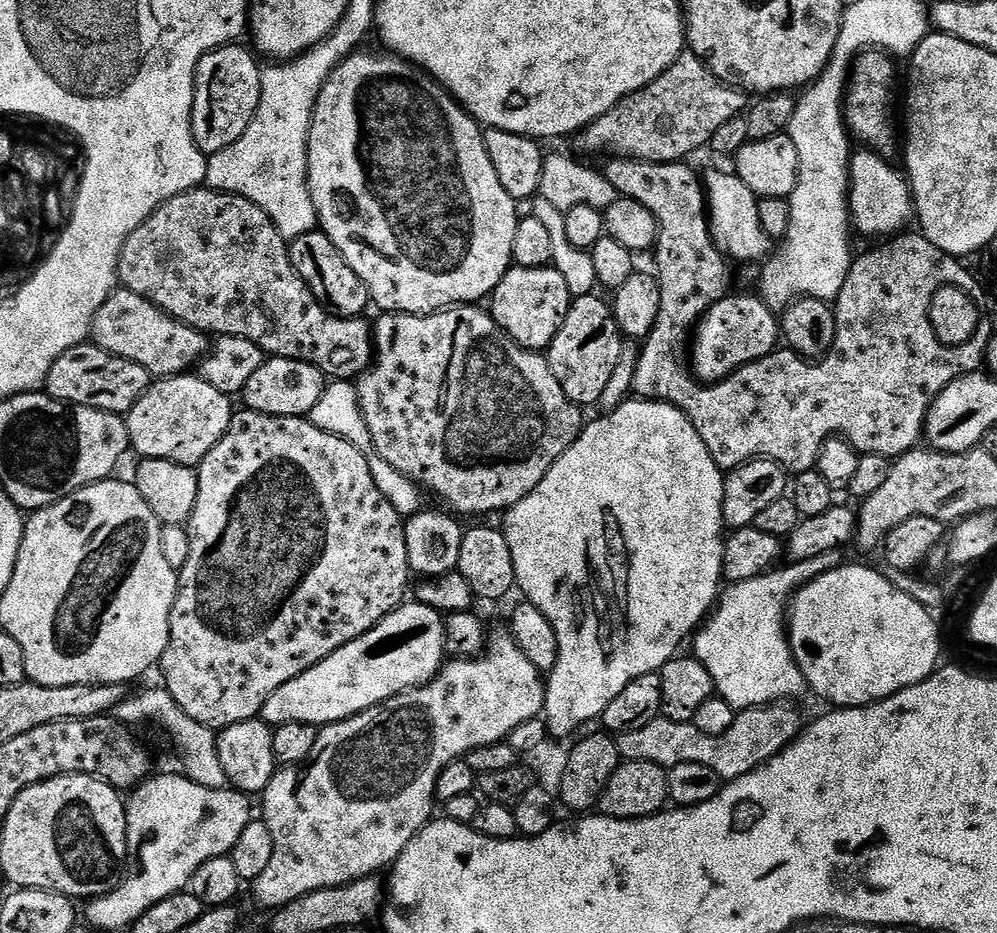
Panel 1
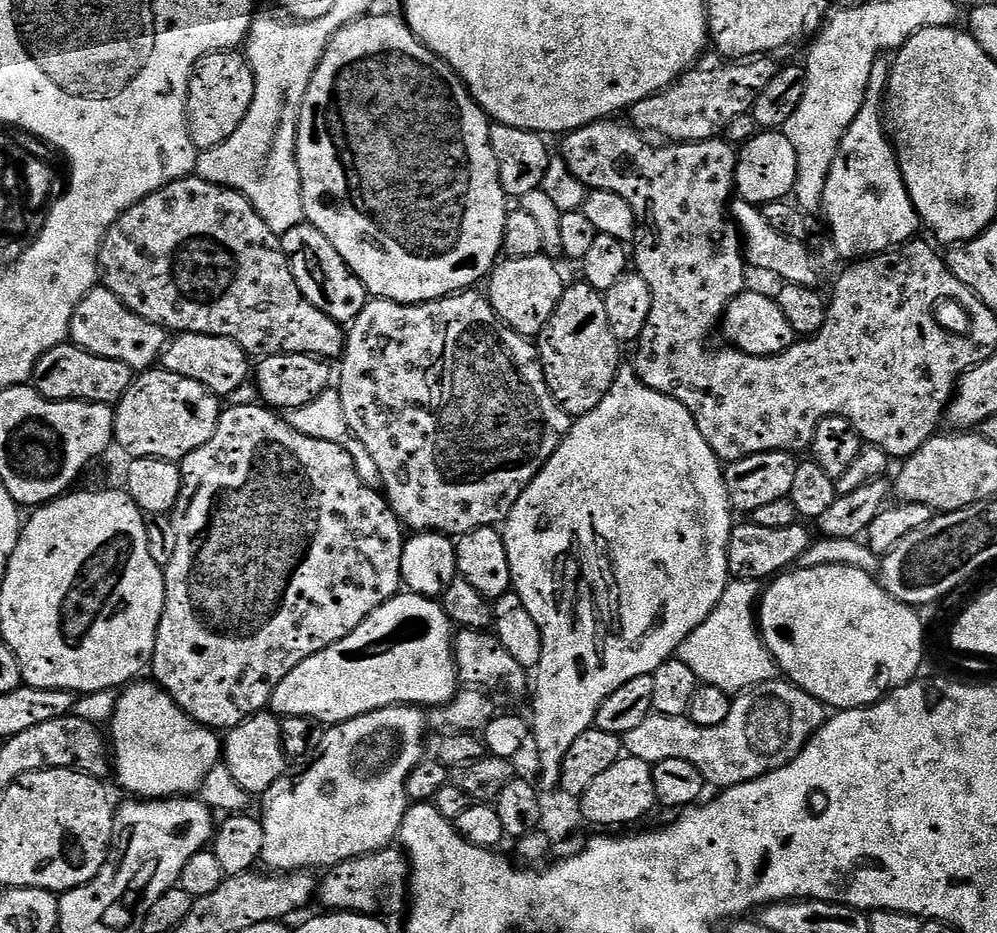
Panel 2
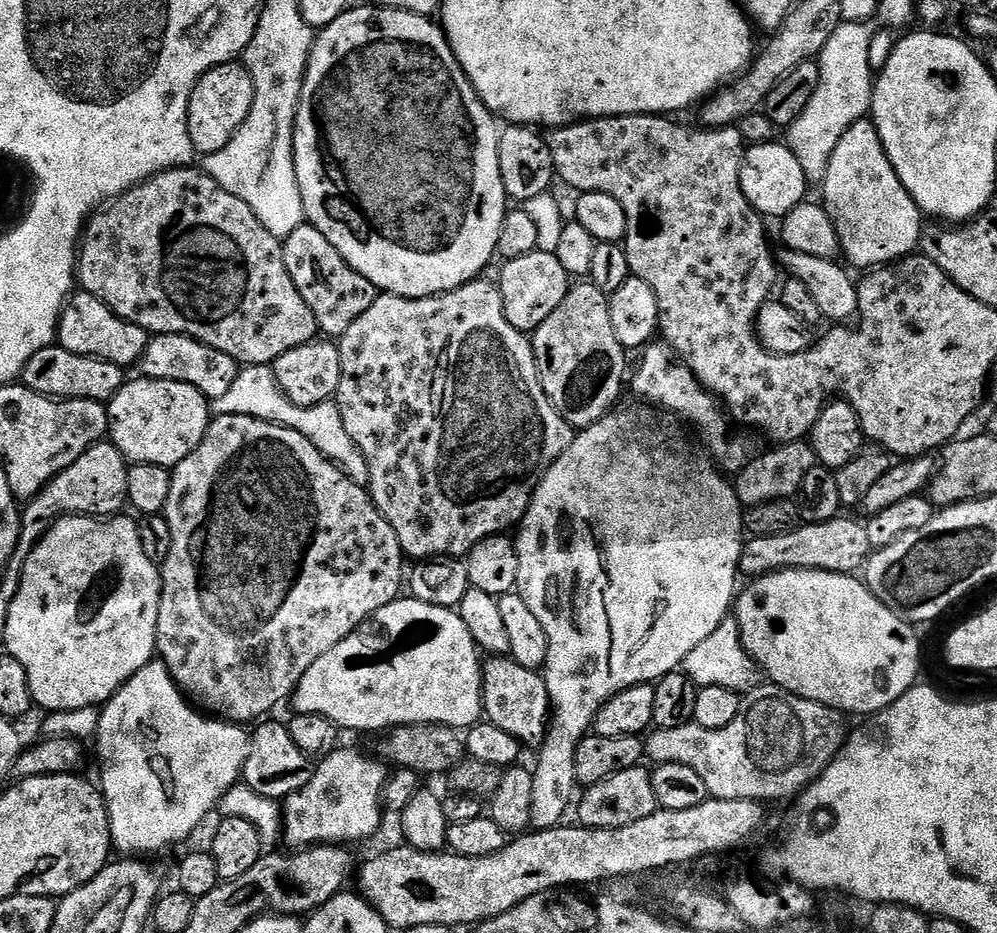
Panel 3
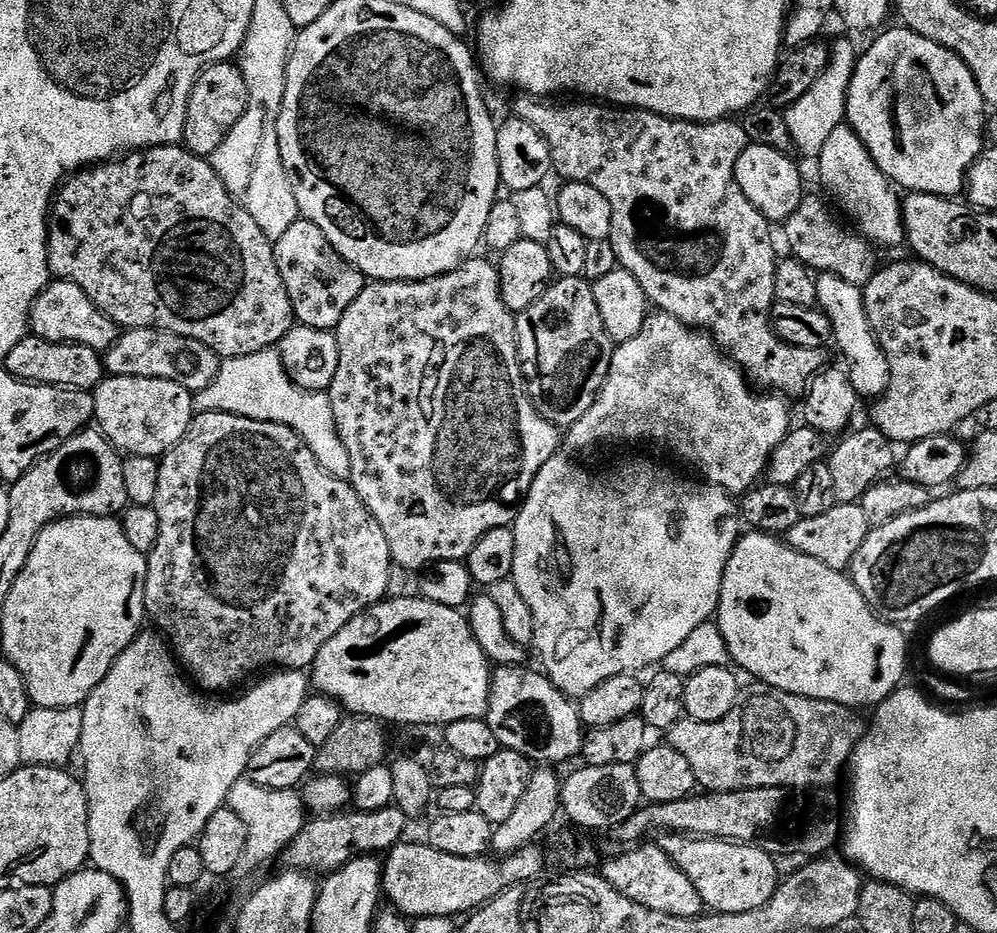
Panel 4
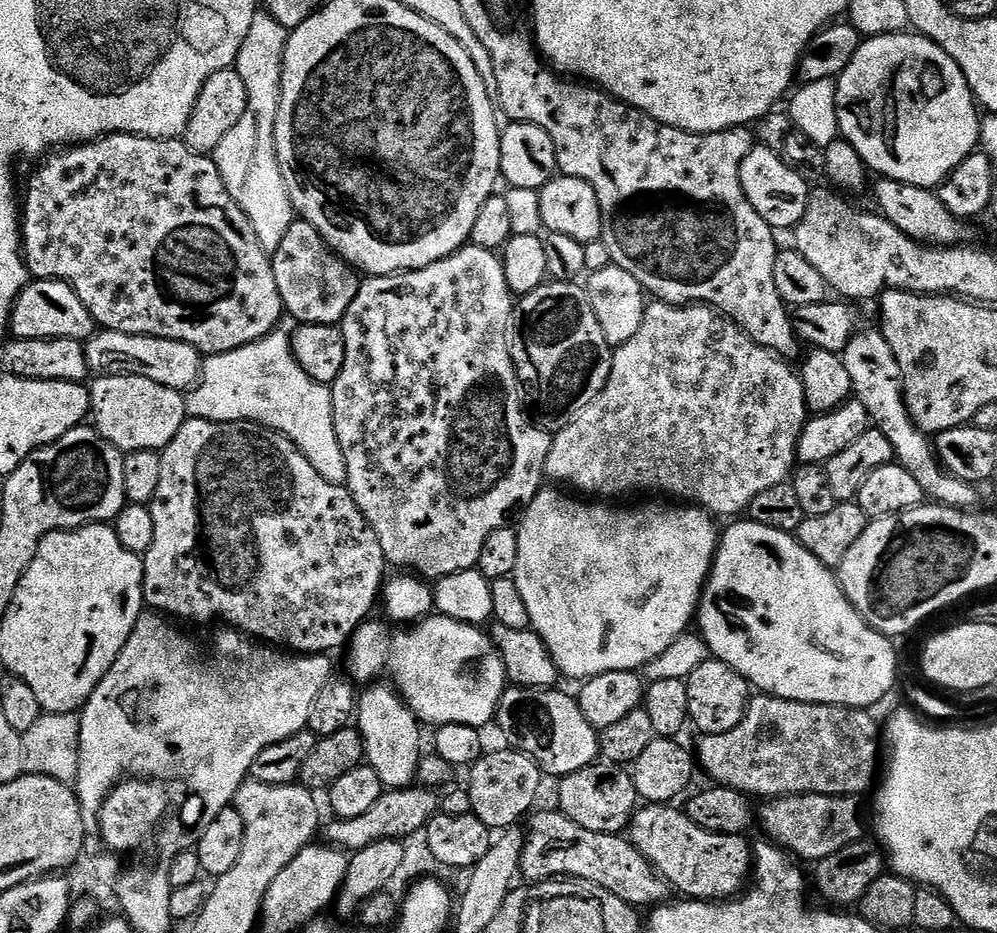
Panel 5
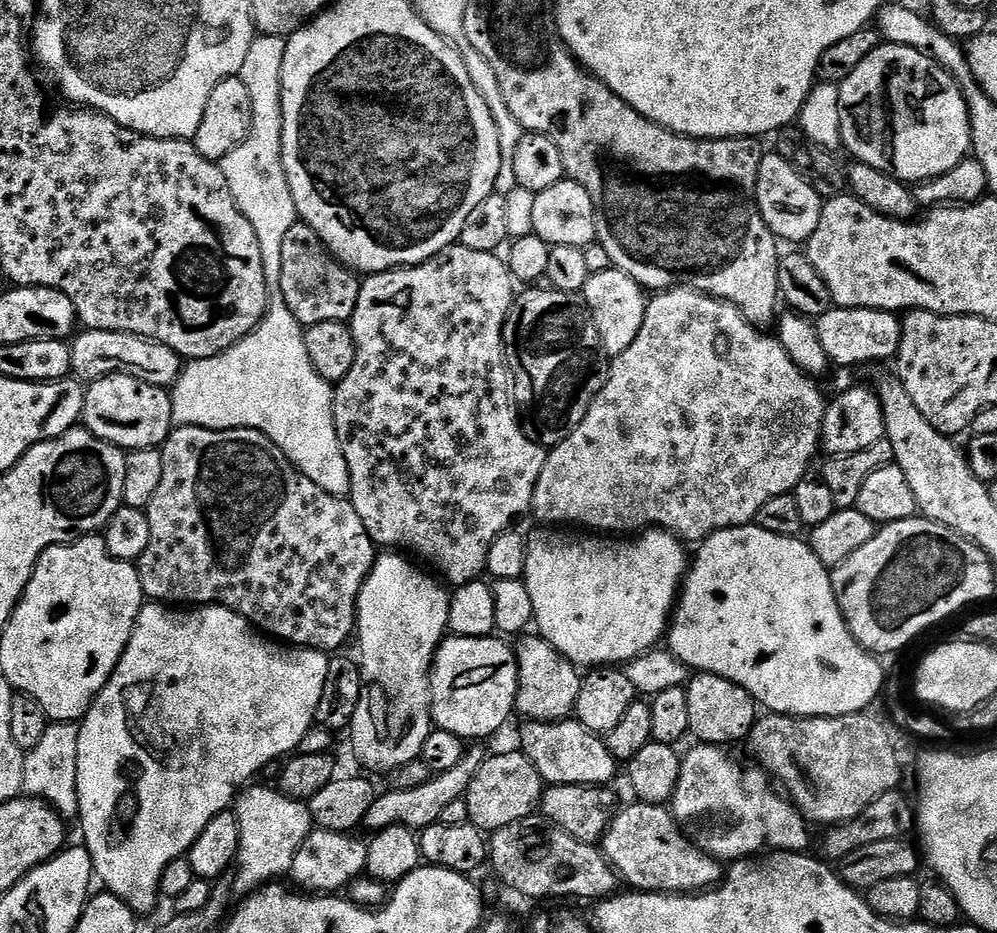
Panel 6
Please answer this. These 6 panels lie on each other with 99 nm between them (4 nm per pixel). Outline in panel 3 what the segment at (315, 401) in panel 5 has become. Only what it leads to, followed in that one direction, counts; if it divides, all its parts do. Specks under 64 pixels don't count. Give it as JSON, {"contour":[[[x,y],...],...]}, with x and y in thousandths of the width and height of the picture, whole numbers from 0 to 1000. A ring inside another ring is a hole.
{"contour":[[[268,390],[242,393],[239,405],[235,405],[235,414],[231,414],[231,418],[223,422],[223,427],[212,430],[211,437],[217,446],[250,446],[256,450],[266,450],[291,461],[299,461],[299,465],[311,469],[311,474],[315,474],[317,481],[328,493],[340,499],[355,518],[364,520],[369,518],[367,493],[359,482],[359,478],[355,478],[351,465],[347,465],[347,457],[343,457],[341,436],[333,429],[310,437],[295,435],[295,431],[291,431],[291,427],[283,422],[273,395]]]}

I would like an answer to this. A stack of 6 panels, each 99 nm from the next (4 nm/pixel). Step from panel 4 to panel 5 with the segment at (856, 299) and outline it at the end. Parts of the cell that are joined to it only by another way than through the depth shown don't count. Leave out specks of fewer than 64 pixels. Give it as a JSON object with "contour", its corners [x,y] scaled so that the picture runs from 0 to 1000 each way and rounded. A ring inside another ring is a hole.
{"contour":[[[860,355],[845,378],[847,391],[853,400],[853,409],[858,428],[865,431],[871,441],[871,449],[877,459],[893,472],[898,492],[921,516],[925,521],[928,533],[932,537],[946,540],[949,544],[964,547],[978,546],[980,525],[974,518],[963,516],[960,511],[952,509],[944,501],[940,492],[936,473],[924,463],[911,444],[907,434],[907,417],[903,409],[903,393],[901,384],[897,384],[897,375],[893,375],[893,367],[883,359],[882,355]]]}

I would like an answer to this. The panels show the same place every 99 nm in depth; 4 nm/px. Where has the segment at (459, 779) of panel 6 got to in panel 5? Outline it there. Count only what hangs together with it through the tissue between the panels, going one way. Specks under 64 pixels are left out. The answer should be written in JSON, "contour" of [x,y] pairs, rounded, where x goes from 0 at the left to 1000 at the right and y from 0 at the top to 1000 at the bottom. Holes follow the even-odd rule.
{"contour":[[[414,842],[404,847],[387,847],[367,872],[350,879],[330,878],[324,884],[323,896],[330,906],[340,907],[350,914],[361,912],[362,909],[371,907],[380,900],[408,901],[408,896],[416,892],[424,893],[434,875],[439,870],[439,853],[436,848],[422,842]]]}

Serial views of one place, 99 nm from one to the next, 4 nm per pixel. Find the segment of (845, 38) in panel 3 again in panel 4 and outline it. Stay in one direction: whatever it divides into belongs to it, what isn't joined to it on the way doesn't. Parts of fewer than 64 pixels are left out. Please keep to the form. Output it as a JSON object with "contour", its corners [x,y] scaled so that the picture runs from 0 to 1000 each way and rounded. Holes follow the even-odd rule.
{"contour":[[[851,43],[836,46],[834,54],[835,62],[824,84],[816,88],[816,93],[807,104],[785,117],[788,135],[792,135],[792,148],[797,162],[799,164],[802,162],[804,166],[814,167],[814,169],[821,168],[822,162],[831,151],[832,144],[848,132],[851,122],[851,98],[861,63],[861,51],[859,56],[858,49]]]}

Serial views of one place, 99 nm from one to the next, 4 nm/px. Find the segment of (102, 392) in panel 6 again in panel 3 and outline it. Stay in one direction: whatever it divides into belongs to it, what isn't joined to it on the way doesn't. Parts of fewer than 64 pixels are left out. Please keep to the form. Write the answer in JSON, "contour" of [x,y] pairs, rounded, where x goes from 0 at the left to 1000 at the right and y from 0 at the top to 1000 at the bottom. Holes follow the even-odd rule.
{"contour":[[[147,405],[129,406],[118,418],[118,422],[114,422],[114,427],[107,430],[106,436],[108,438],[108,467],[113,478],[124,488],[125,493],[129,498],[134,497],[153,497],[154,499],[162,499],[166,503],[174,503],[179,495],[183,495],[183,491],[187,491],[194,484],[203,474],[203,469],[209,463],[211,453],[211,430],[208,424],[204,424],[195,414],[191,414],[187,409],[171,409],[170,407],[150,407]]]}

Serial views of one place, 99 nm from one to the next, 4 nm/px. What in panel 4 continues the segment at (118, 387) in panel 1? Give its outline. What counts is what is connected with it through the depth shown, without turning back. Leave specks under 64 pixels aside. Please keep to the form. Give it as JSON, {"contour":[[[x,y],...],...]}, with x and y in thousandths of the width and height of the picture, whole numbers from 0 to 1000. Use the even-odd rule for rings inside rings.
{"contour":[[[34,359],[24,364],[2,388],[14,405],[27,412],[45,412],[51,416],[70,416],[74,420],[92,420],[106,405],[101,378],[77,369],[55,369]]]}

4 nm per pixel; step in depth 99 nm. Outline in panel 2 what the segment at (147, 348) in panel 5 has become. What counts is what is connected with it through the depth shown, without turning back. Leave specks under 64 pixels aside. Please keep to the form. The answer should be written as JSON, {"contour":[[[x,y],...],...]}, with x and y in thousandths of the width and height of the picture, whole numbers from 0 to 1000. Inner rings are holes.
{"contour":[[[186,356],[178,359],[164,374],[162,383],[163,398],[171,401],[183,401],[183,405],[191,405],[207,418],[211,418],[216,424],[231,427],[244,412],[251,407],[251,383],[249,378],[239,371],[231,362],[219,362],[207,358],[195,358]]]}

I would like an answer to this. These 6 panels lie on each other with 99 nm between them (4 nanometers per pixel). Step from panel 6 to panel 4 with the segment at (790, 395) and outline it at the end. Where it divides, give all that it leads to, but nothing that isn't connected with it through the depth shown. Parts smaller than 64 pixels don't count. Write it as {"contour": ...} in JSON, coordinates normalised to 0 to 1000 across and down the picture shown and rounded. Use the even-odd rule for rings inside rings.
{"contour":[[[654,337],[644,355],[615,376],[612,401],[596,435],[569,460],[568,476],[582,484],[601,476],[642,476],[645,472],[655,472],[695,497],[709,518],[742,534],[763,518],[776,482],[780,482],[795,458],[790,433],[781,422],[763,422],[756,418],[750,404],[723,377],[713,360],[689,352],[675,339]]]}

